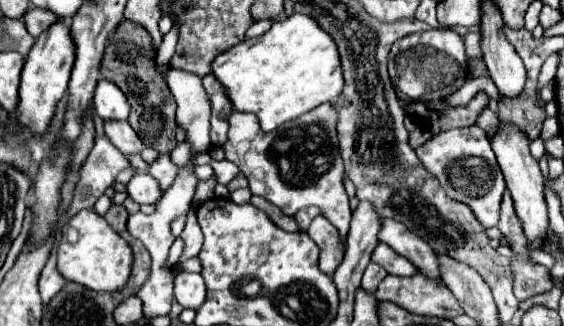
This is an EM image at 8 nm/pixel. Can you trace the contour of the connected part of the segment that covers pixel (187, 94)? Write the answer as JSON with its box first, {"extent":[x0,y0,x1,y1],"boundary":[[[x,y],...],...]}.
{"extent":[166,69,210,153],"boundary":[[[170,69],[166,75],[170,93],[176,99],[176,123],[184,129],[186,143],[192,145],[194,153],[210,151],[210,101],[202,87],[202,79],[192,73],[178,73]]]}

